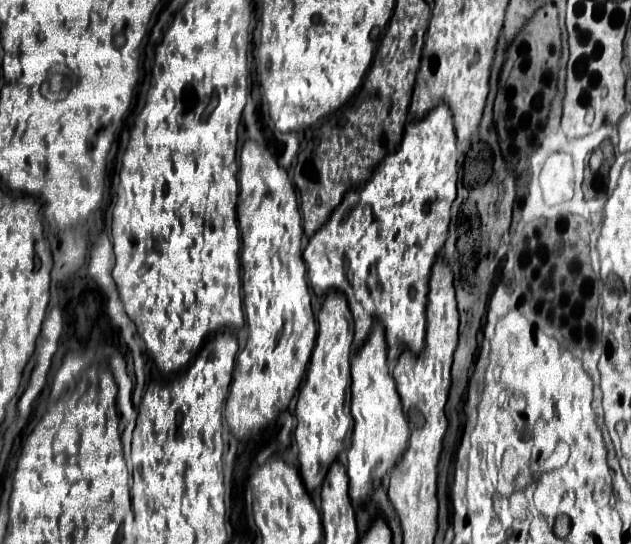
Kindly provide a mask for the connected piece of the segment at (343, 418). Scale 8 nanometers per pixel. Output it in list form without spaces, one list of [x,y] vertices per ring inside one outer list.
[[[332,291],[324,297],[318,311],[318,335],[304,383],[296,403],[296,443],[300,475],[308,491],[322,485],[330,465],[350,445],[352,415],[350,415],[350,353],[352,353],[352,313],[340,293]]]

